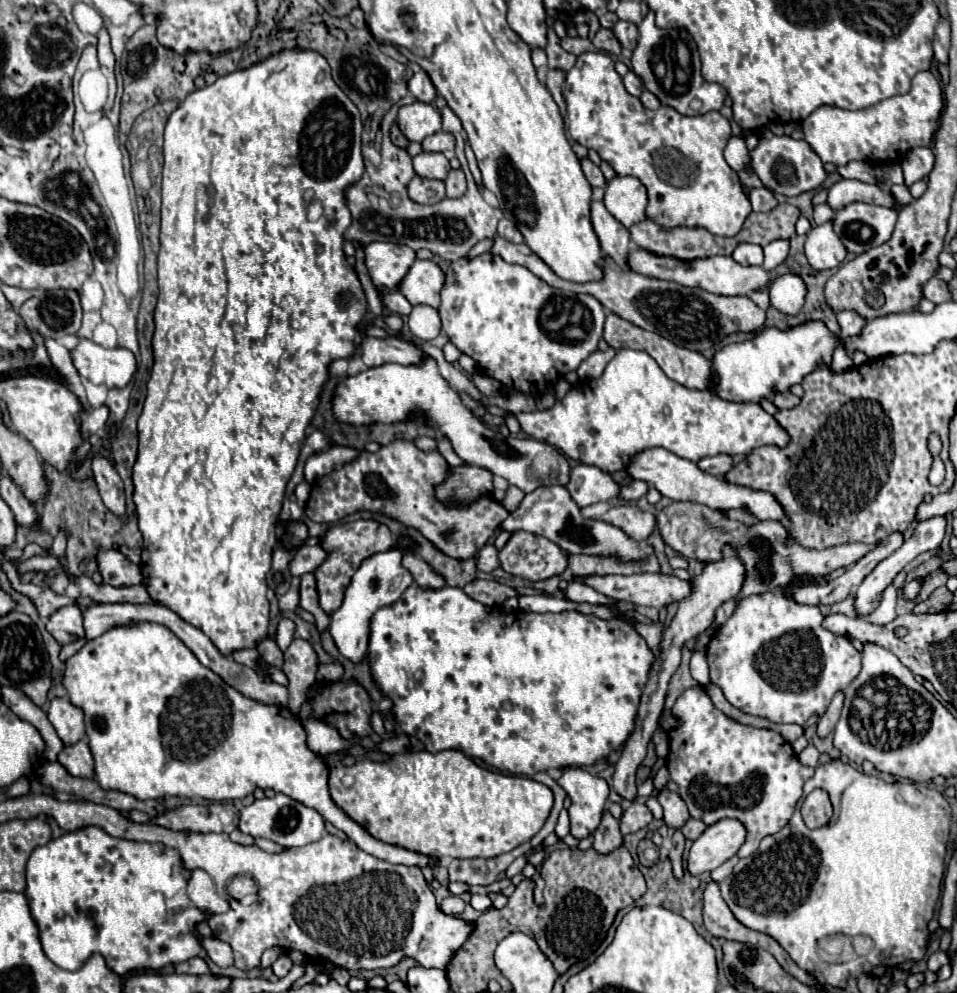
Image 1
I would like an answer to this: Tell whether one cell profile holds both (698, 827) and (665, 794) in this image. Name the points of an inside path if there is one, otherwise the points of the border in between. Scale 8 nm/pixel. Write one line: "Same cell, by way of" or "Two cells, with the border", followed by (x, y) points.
Two cells, with the border (682, 829), (682, 826), (684, 826), (684, 824), (691, 817)

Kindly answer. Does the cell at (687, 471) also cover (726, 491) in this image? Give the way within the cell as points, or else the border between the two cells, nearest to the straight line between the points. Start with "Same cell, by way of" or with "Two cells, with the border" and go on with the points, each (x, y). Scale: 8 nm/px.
Same cell, by way of (704, 483)

